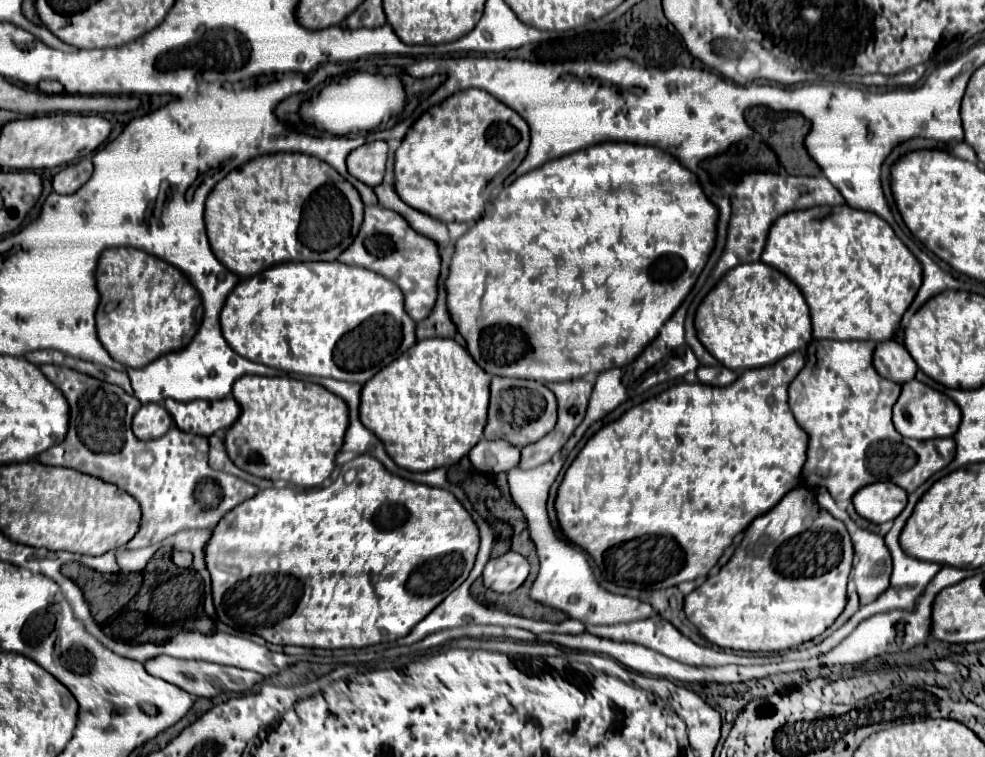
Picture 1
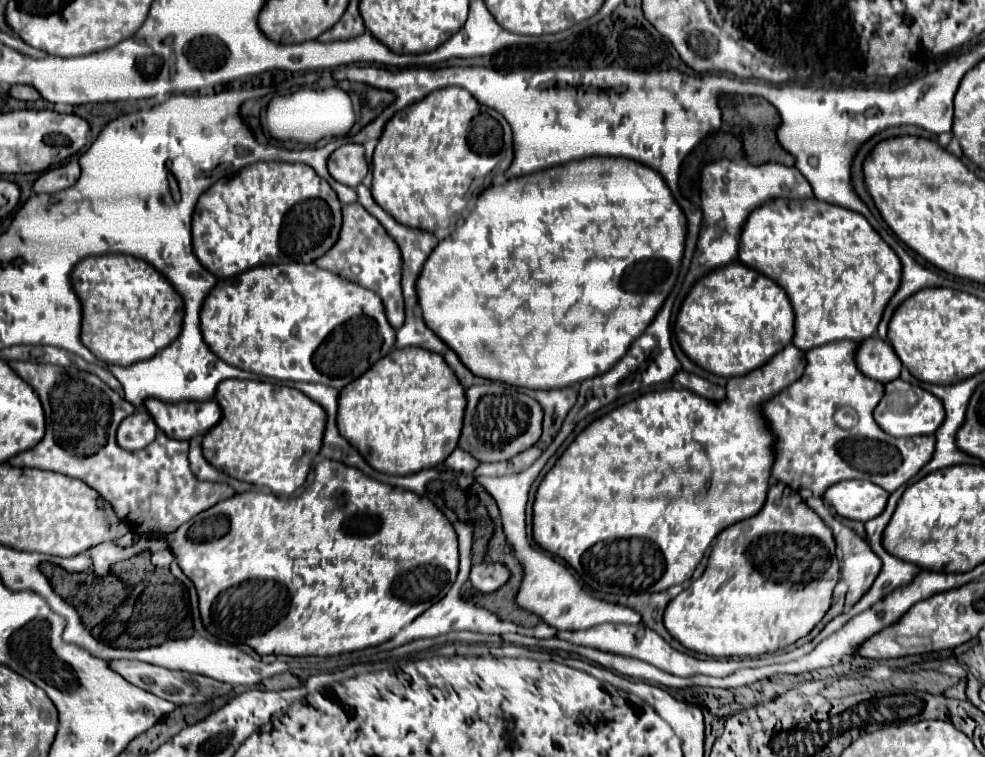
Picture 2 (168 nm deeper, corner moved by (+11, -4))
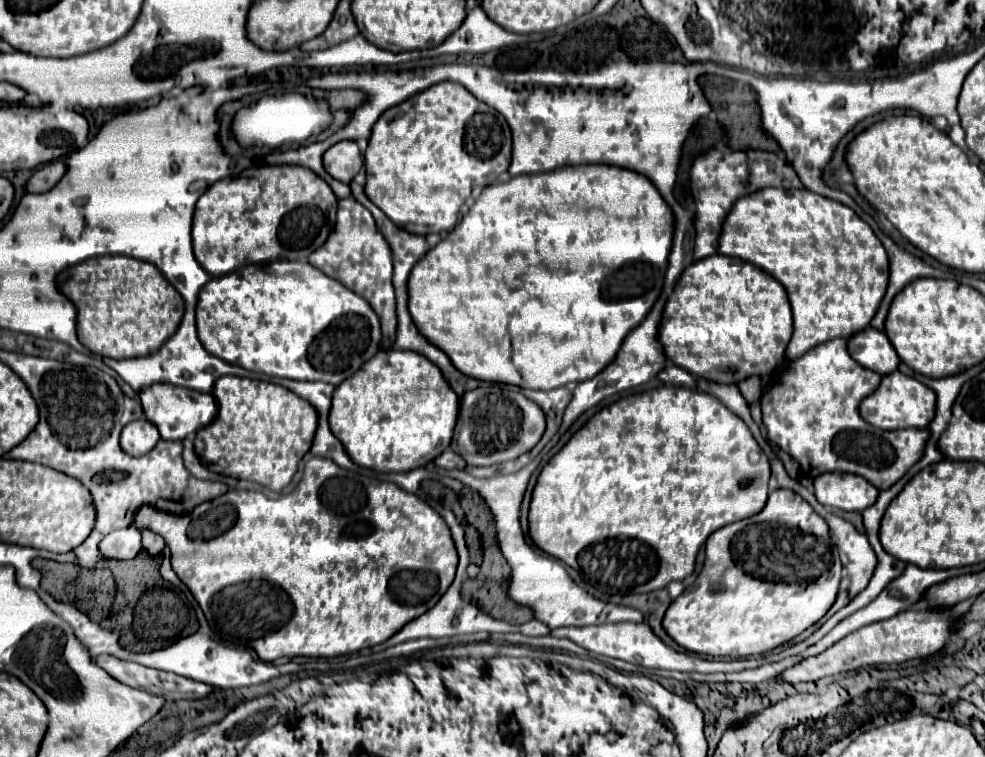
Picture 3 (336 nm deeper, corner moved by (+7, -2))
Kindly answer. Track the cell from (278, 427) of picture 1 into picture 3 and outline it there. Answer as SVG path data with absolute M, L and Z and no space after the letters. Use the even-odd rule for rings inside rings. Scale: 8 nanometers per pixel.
M225 376L215 382L213 396L217 398L217 418L205 426L205 430L199 430L195 436L195 452L201 458L209 470L231 476L237 480L253 480L263 486L267 486L273 492L281 492L297 474L299 460L309 452L313 444L313 436L317 430L317 410L297 394L289 392L283 386L275 386L269 382L257 382L249 378L239 376Z

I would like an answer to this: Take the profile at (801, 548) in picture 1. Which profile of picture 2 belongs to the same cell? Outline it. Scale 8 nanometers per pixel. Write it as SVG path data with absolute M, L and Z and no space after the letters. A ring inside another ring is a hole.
M773 484L759 514L725 528L715 538L703 576L667 604L663 622L667 632L687 650L715 658L761 656L807 636L829 610L837 580L839 562L831 530L797 492L785 484Z

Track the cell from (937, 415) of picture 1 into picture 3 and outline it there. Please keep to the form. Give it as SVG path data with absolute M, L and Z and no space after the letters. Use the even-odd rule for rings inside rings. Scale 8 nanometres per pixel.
M893 372L881 378L881 384L875 390L875 394L871 394L861 402L861 416L881 430L925 428L935 418L935 408L937 408L937 396L931 388L901 372Z

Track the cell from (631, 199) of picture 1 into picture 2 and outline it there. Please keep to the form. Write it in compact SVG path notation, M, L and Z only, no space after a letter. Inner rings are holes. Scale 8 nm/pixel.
M593 156L567 162L529 176L511 178L505 184L487 188L477 198L475 208L471 210L463 226L455 228L445 240L441 240L433 250L433 256L429 256L429 260L425 262L425 268L421 268L421 276L417 278L415 284L417 304L421 306L425 324L443 342L447 342L449 348L453 348L453 352L457 352L459 360L475 376L533 390L553 390L573 386L577 382L599 376L609 368L613 368L613 364L617 364L617 360L621 360L621 356L629 350L633 340L637 340L637 336L641 336L641 332L645 332L645 328L651 324L653 316L659 312L661 304L669 296L677 280L685 248L685 234L687 234L685 214L673 200L671 190L667 188L663 178L655 170L627 158Z

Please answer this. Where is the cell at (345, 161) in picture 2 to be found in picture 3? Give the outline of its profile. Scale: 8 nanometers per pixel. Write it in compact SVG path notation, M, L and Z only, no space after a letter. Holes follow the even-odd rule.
M345 140L345 142L337 142L335 146L331 146L325 152L323 162L325 162L325 170L333 178L349 184L357 176L357 172L361 170L363 156L361 156L357 142Z

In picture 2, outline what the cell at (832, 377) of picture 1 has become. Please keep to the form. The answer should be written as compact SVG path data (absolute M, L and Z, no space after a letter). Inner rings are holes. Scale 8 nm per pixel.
M841 340L809 350L803 376L763 404L761 414L775 436L777 454L771 484L783 482L795 492L807 488L815 496L823 496L829 486L859 478L893 492L931 460L935 436L897 440L873 424L873 408L881 400L883 384L859 372L855 364L857 346L853 340Z

